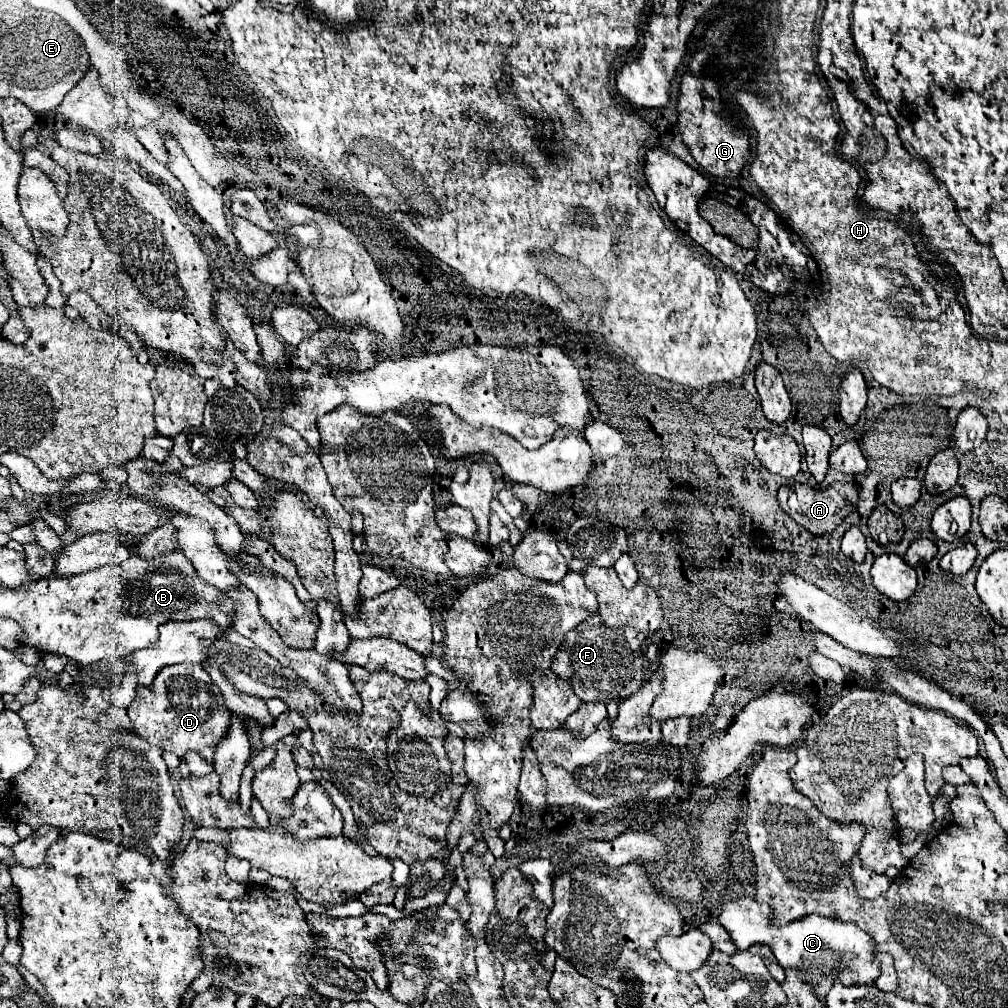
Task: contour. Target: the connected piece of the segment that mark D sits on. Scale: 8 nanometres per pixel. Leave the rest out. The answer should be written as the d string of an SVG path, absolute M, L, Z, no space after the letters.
M201 664L165 666L149 690L137 688L137 696L127 710L135 734L143 740L159 746L161 750L173 752L179 758L185 756L185 752L195 750L209 764L213 764L217 744L229 732L229 714L231 712L223 702L221 690Z

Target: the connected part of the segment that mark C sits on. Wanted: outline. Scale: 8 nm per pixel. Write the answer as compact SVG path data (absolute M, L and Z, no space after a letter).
M739 898L735 902L727 902L723 912L717 918L721 926L729 932L731 940L739 950L747 950L749 946L763 942L767 944L777 962L785 970L797 970L805 976L805 982L813 988L817 996L823 998L823 976L833 976L835 980L851 986L871 986L879 974L879 960L873 946L873 938L869 938L855 924L845 924L839 920L821 918L817 914L809 914L807 918L799 918L781 926L773 924L773 910L769 906L755 902L753 898Z

